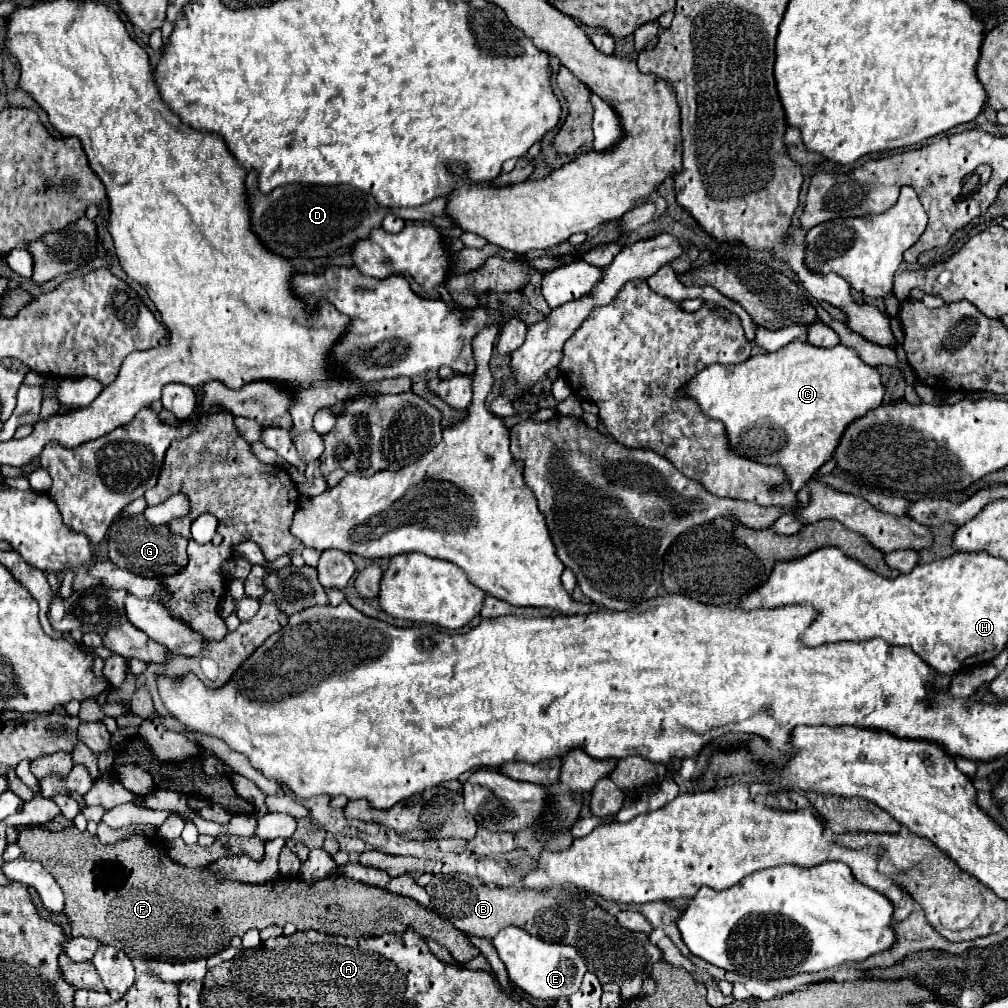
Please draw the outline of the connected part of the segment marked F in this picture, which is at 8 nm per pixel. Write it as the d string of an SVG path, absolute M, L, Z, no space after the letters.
M69 826L67 830L63 832L49 832L49 830L41 830L41 828L33 828L33 830L21 830L19 832L19 840L17 840L17 846L21 848L21 856L25 860L39 860L47 872L55 878L55 882L59 884L59 888L63 890L65 894L65 902L67 902L67 920L71 924L71 936L95 936L95 940L103 940L103 944L111 944L119 950L123 950L131 960L133 958L141 958L141 960L171 960L171 962L187 962L187 960L197 960L197 958L211 958L213 954L219 954L221 950L225 950L229 946L229 940L233 936L243 936L247 930L251 928L257 928L257 930L263 930L267 926L285 926L287 922L295 924L297 930L319 930L319 932L325 932L325 934L339 934L339 936L353 936L353 938L363 938L363 936L381 936L381 934L403 934L407 932L407 928L413 928L421 938L431 938L435 940L437 944L441 944L443 948L449 950L449 954L457 960L457 962L469 962L473 960L477 954L481 954L469 940L463 932L459 932L453 924L449 924L447 920L439 918L433 910L429 910L427 906L411 900L411 898L405 898L405 896L397 896L397 894L391 894L383 888L373 888L373 886L367 886L367 884L361 884L361 882L355 882L355 880L349 880L345 878L343 874L333 874L313 886L305 886L303 882L299 882L295 876L291 880L279 880L275 878L273 882L267 882L267 884L243 884L243 882L217 882L207 868L197 868L197 870L191 870L191 868L185 868L177 862L173 862L169 856L167 856L167 850L163 844L153 844L149 838L145 836L131 836L129 840L123 840L123 842L117 842L115 846L103 846L99 844L97 836L89 836L87 832L79 832L75 826Z

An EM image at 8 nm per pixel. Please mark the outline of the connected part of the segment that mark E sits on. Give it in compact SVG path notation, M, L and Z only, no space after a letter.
M517 926L503 928L493 938L493 946L509 972L509 980L535 1000L569 1000L581 988L583 974L587 972L585 962L575 948L547 944Z

